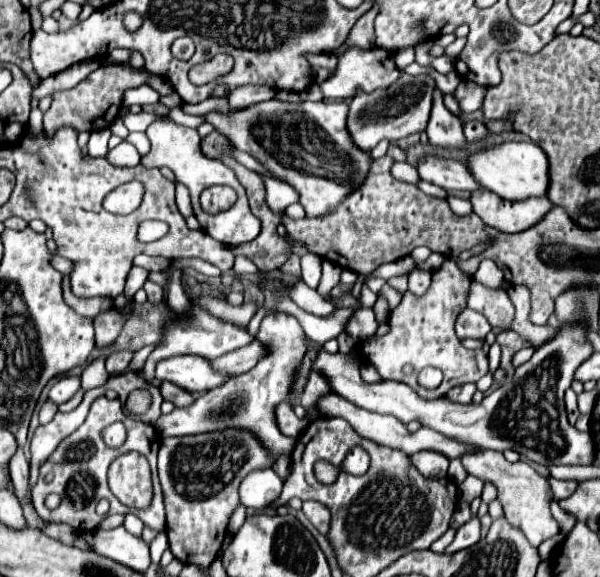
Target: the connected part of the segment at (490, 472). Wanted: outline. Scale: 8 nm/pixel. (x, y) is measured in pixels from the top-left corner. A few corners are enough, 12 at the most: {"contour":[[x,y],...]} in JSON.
{"contour":[[496,450],[462,456],[490,482],[510,526],[538,548],[560,532],[550,484]]}

